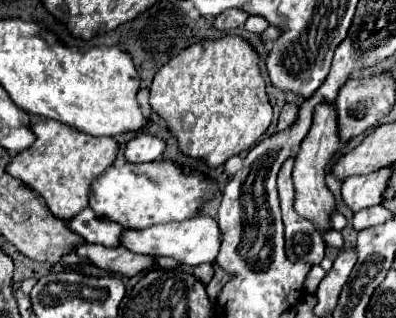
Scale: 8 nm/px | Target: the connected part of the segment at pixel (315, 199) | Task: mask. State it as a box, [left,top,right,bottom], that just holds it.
[292,101,346,233]

